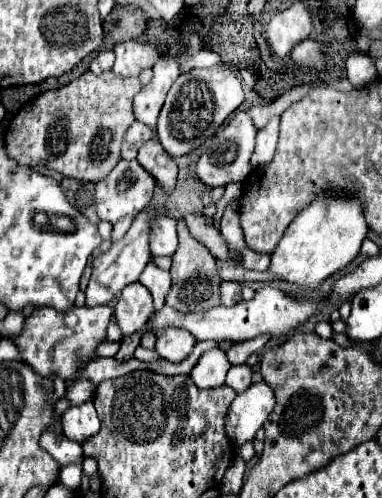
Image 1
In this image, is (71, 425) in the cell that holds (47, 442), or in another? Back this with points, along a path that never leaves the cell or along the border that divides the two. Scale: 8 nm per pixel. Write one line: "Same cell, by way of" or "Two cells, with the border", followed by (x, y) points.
Two cells, with the border (62, 433), (66, 437), (68, 437), (68, 439), (71, 439), (72, 441), (77, 441), (81, 444)

